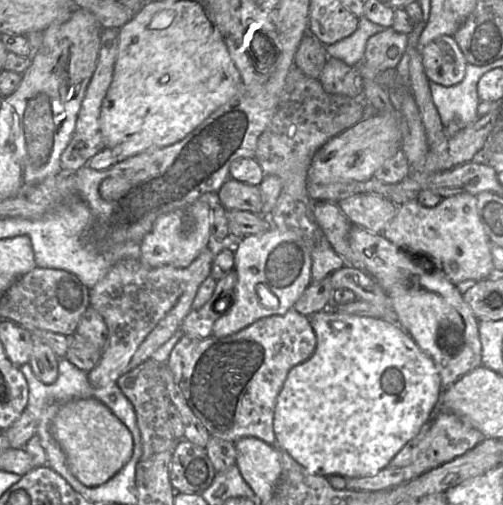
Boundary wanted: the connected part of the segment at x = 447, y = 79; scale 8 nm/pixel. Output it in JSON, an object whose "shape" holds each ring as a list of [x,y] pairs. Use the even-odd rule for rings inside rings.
{"shape":[[[453,36],[436,37],[423,47],[421,57],[430,82],[452,87],[464,79],[468,63]]]}

